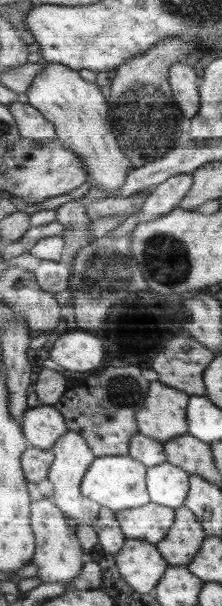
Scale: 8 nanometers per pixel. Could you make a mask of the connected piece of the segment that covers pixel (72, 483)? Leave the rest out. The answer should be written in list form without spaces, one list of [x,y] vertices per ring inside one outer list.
[[[67,432],[59,440],[55,441],[50,448],[55,454],[52,467],[48,472],[48,479],[54,484],[52,495],[57,508],[66,517],[73,518],[78,524],[91,523],[97,518],[102,507],[97,501],[84,497],[80,491],[80,482],[96,456],[92,453],[91,446],[77,432]]]

